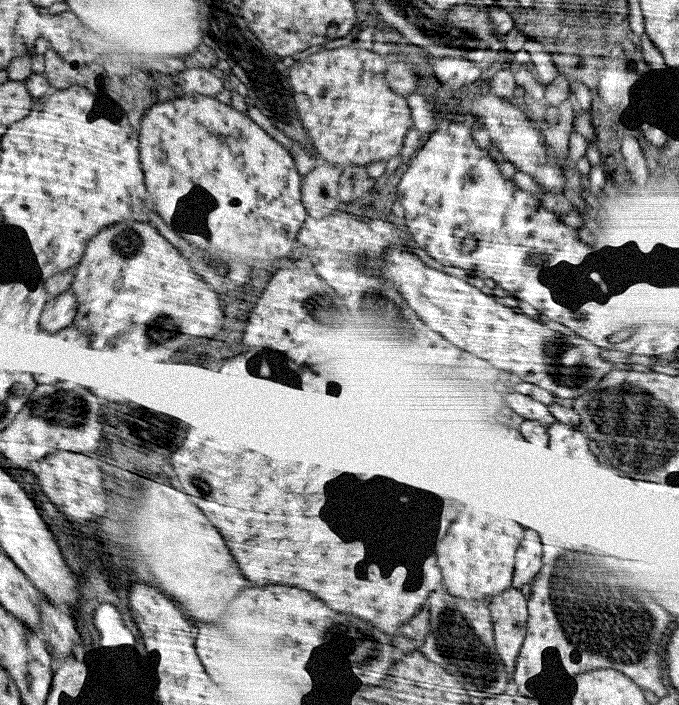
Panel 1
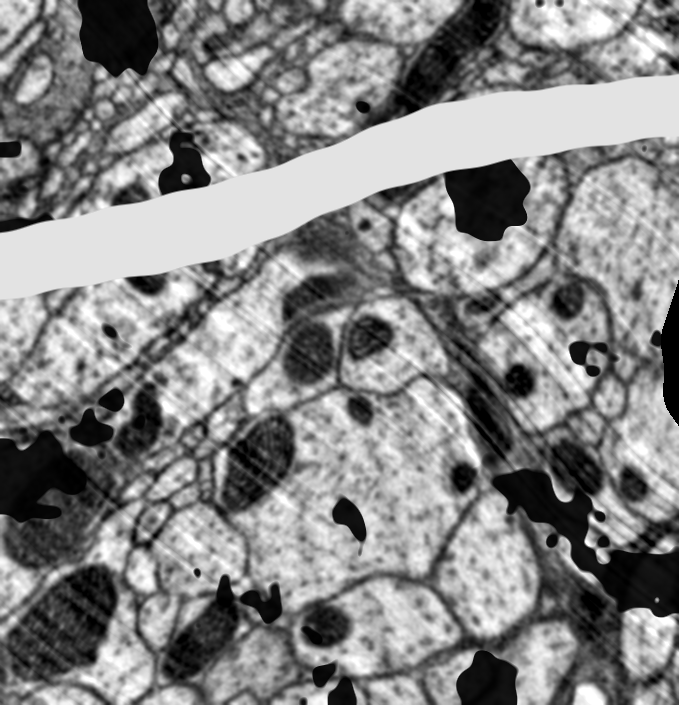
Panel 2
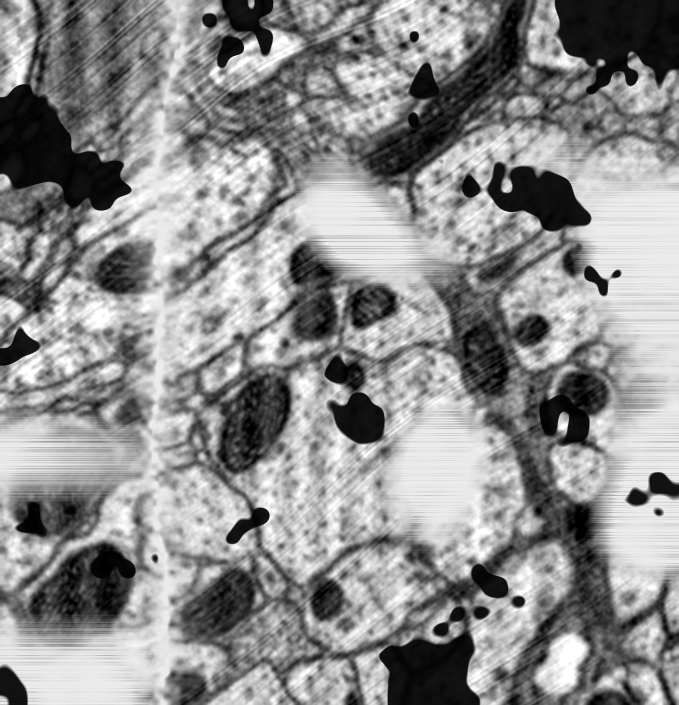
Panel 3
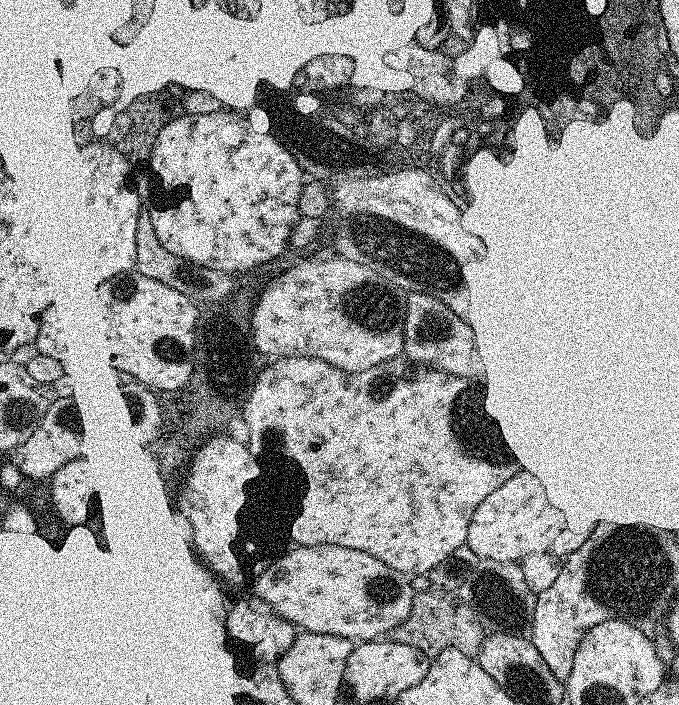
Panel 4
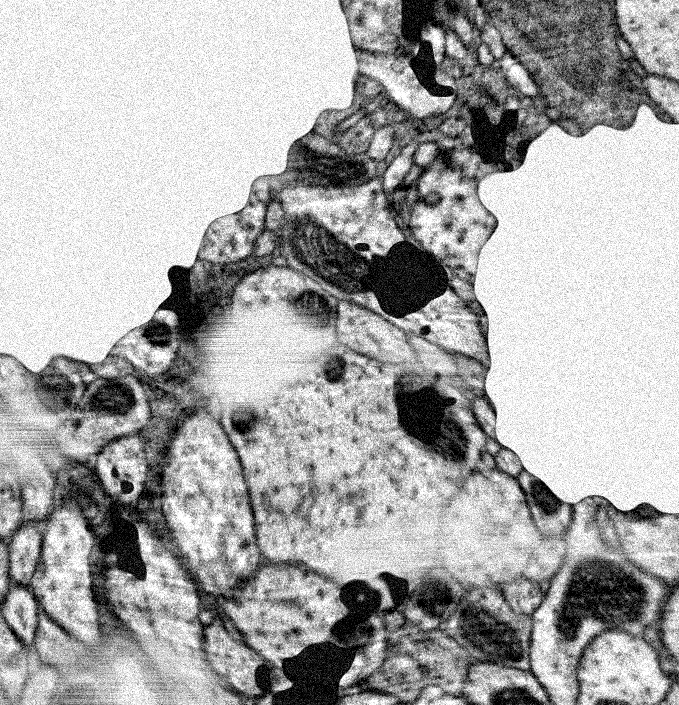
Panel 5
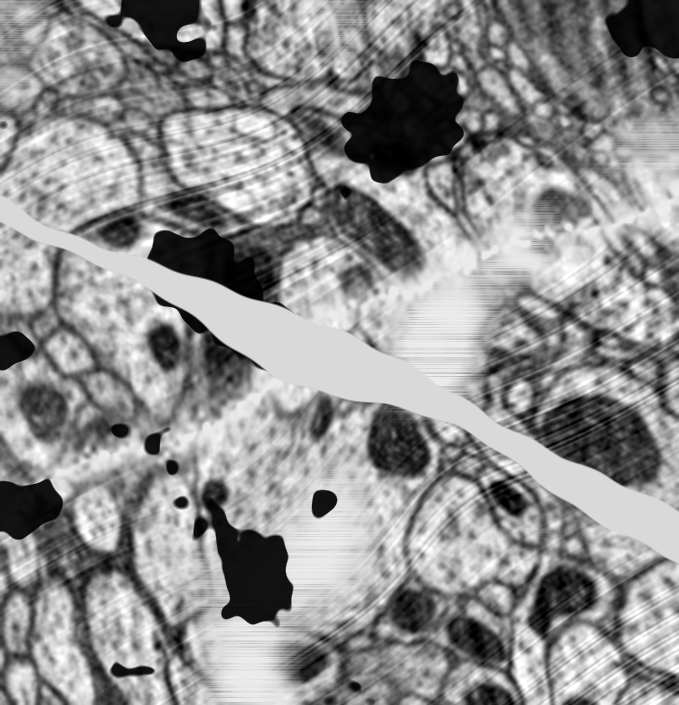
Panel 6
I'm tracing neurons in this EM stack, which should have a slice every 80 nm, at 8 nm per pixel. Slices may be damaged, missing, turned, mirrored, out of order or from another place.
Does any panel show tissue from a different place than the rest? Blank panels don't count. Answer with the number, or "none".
none

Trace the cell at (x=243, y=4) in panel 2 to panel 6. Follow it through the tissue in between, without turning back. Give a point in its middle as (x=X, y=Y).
(x=436, y=52)

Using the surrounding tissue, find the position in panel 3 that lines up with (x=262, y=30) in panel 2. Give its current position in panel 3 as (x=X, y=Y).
(x=277, y=17)

